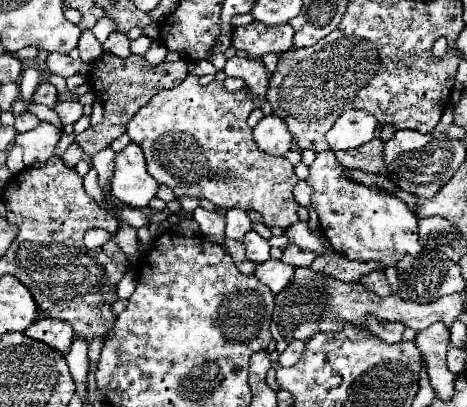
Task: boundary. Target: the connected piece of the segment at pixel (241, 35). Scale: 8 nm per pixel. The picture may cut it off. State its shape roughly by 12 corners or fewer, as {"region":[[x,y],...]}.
{"region":[[238,26],[232,46],[262,58],[292,48],[292,26]]}

